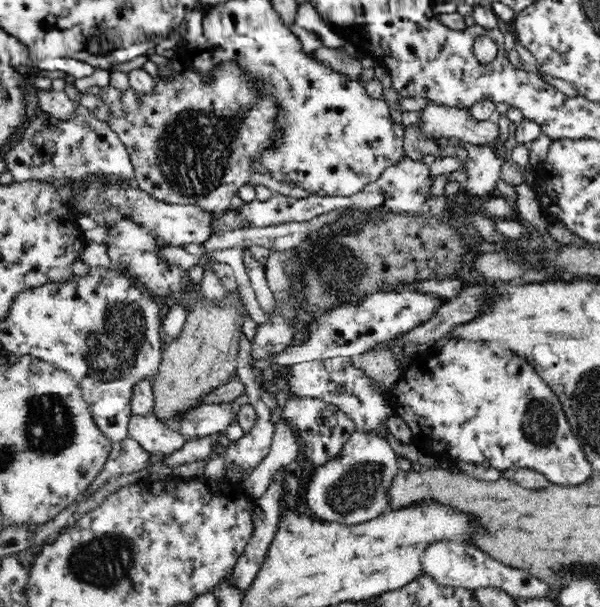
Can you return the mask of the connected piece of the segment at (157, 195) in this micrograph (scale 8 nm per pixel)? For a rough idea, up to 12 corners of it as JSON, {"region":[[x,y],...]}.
{"region":[[239,57],[90,86],[136,187],[226,213],[291,142]]}

